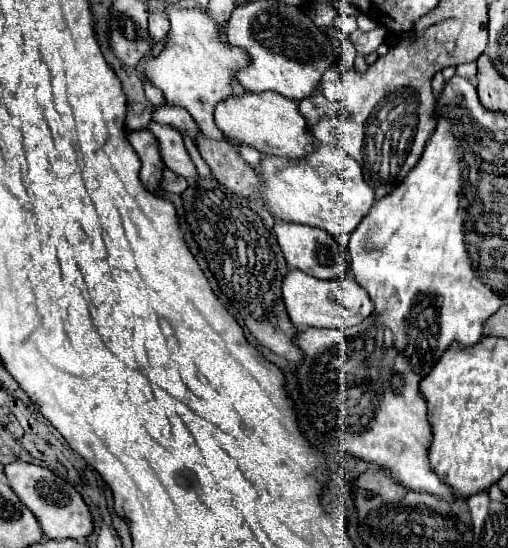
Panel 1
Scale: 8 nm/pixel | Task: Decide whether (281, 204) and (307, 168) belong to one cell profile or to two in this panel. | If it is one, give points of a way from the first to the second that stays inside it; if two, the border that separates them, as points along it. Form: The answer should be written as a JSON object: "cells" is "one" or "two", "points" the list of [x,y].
{"cells":"one","points":[[306,179]]}

